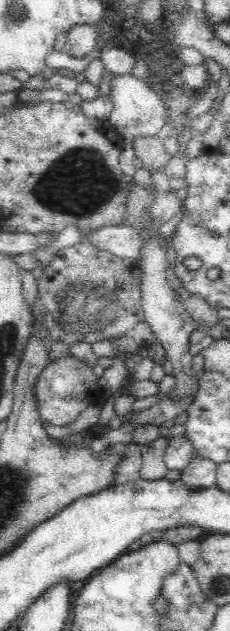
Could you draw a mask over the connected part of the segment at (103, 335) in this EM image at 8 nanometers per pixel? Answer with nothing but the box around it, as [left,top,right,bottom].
[38,242,144,344]

